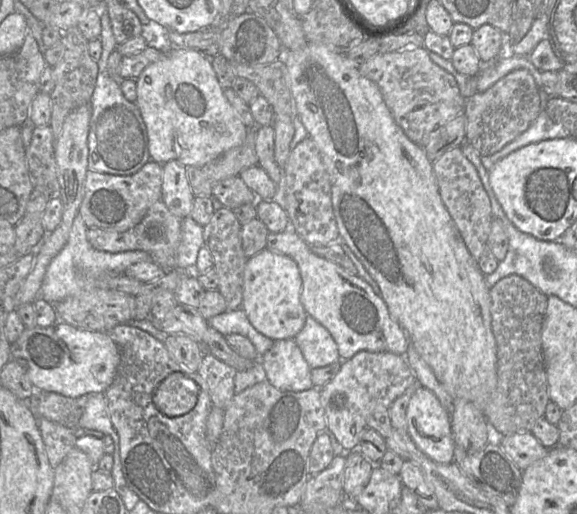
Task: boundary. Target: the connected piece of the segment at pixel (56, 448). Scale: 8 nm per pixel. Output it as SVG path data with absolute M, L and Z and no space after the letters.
M35 415L49 463L55 469L75 447L73 429Z

